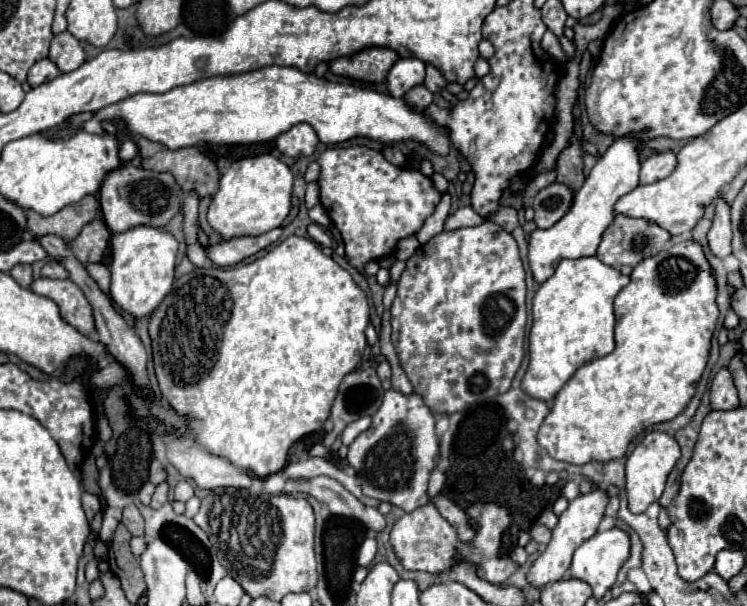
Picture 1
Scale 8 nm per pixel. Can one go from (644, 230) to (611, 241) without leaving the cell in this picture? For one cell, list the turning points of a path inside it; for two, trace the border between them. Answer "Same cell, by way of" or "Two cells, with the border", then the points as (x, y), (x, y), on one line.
Same cell, by way of (615, 225)

